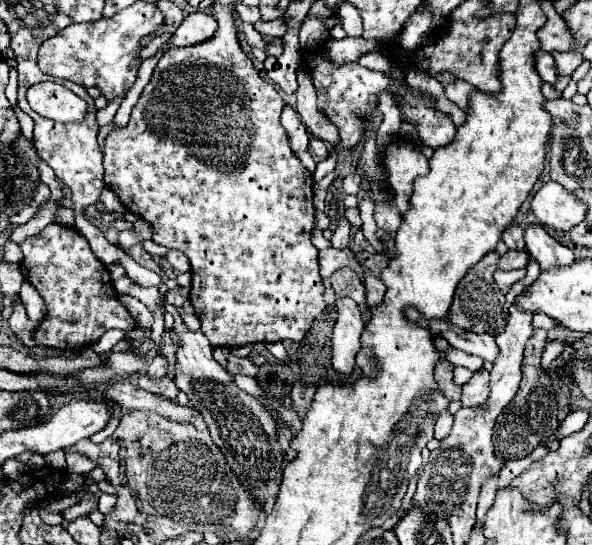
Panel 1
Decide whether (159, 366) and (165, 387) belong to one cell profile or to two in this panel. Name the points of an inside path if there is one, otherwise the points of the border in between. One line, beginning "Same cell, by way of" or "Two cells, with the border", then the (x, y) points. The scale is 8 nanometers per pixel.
Two cells, with the border (147, 375), (153, 379), (160, 379), (169, 374)

